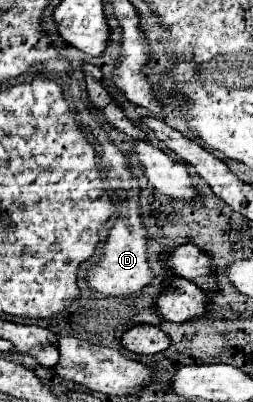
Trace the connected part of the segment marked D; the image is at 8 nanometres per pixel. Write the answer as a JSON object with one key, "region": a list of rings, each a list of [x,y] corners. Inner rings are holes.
{"region":[[[128,197],[128,213],[122,213],[118,217],[116,227],[112,227],[104,245],[104,259],[90,271],[88,283],[104,295],[130,297],[134,293],[140,293],[146,285],[150,285],[152,279],[154,271],[148,267],[148,231],[140,217],[138,199]]]}

